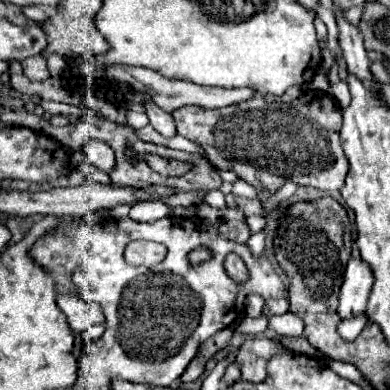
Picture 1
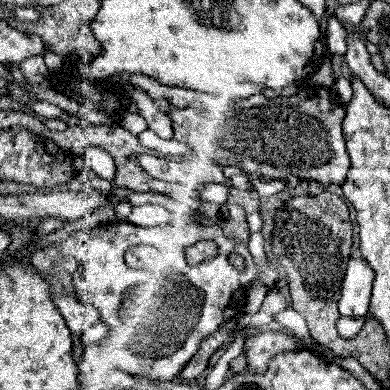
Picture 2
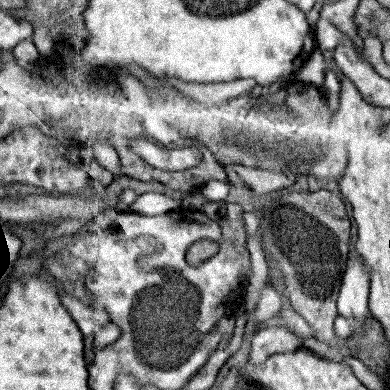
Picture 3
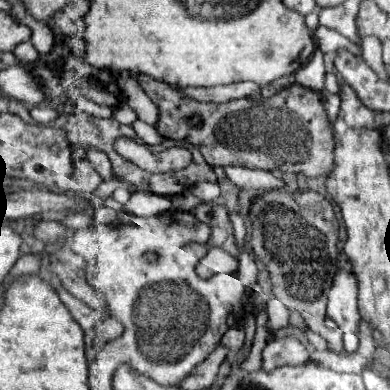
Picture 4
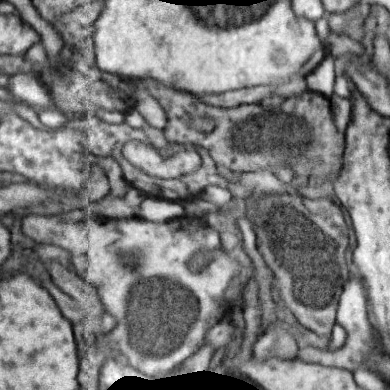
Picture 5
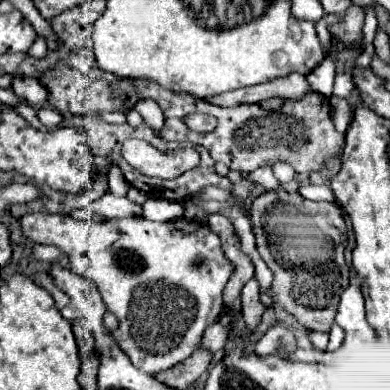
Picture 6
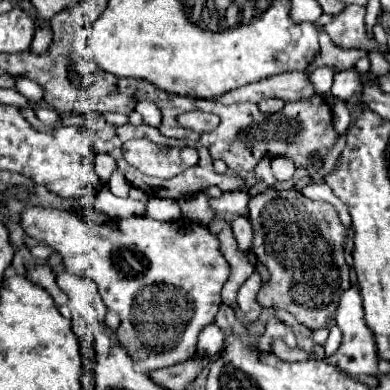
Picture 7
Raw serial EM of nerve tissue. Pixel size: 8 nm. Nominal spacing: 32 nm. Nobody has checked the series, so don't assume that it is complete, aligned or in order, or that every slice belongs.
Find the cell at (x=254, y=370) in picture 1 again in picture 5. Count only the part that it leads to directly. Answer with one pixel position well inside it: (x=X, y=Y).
(x=278, y=343)

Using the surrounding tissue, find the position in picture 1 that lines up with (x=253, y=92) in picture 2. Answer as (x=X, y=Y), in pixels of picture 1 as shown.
(x=252, y=97)

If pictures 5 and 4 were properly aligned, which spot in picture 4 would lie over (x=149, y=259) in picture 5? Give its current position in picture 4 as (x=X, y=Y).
(x=159, y=264)

